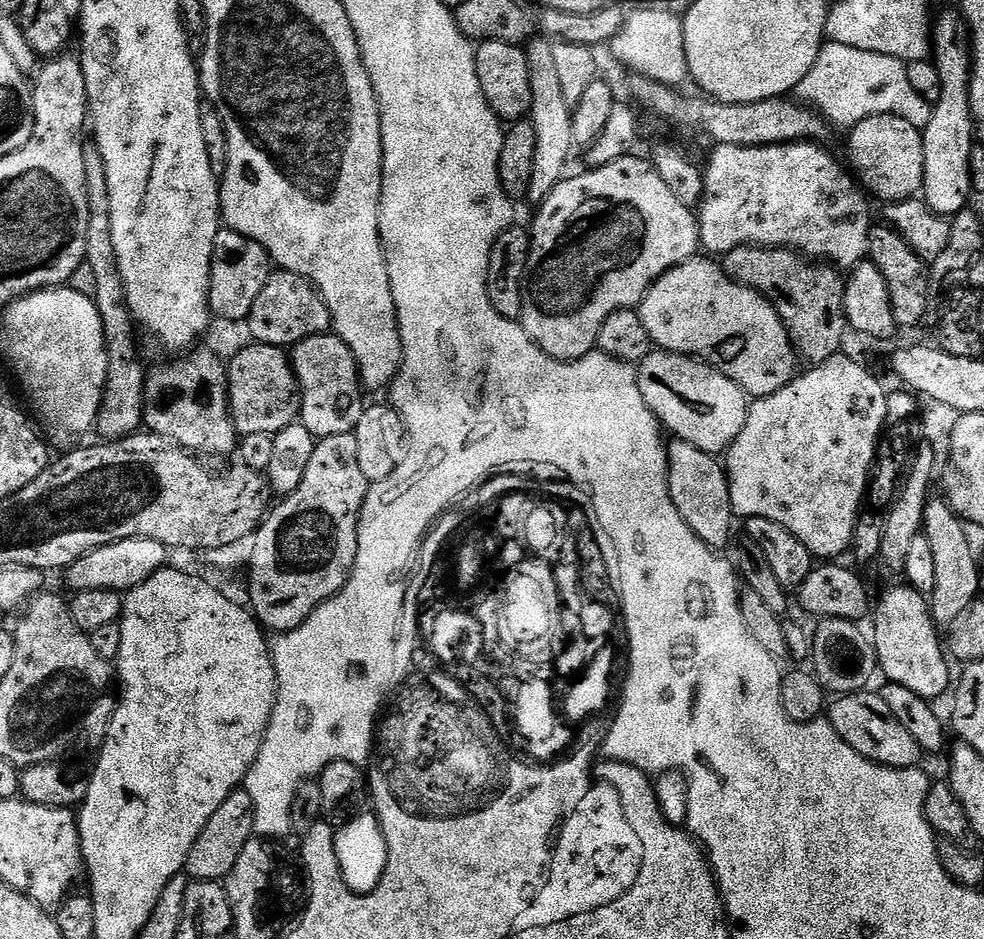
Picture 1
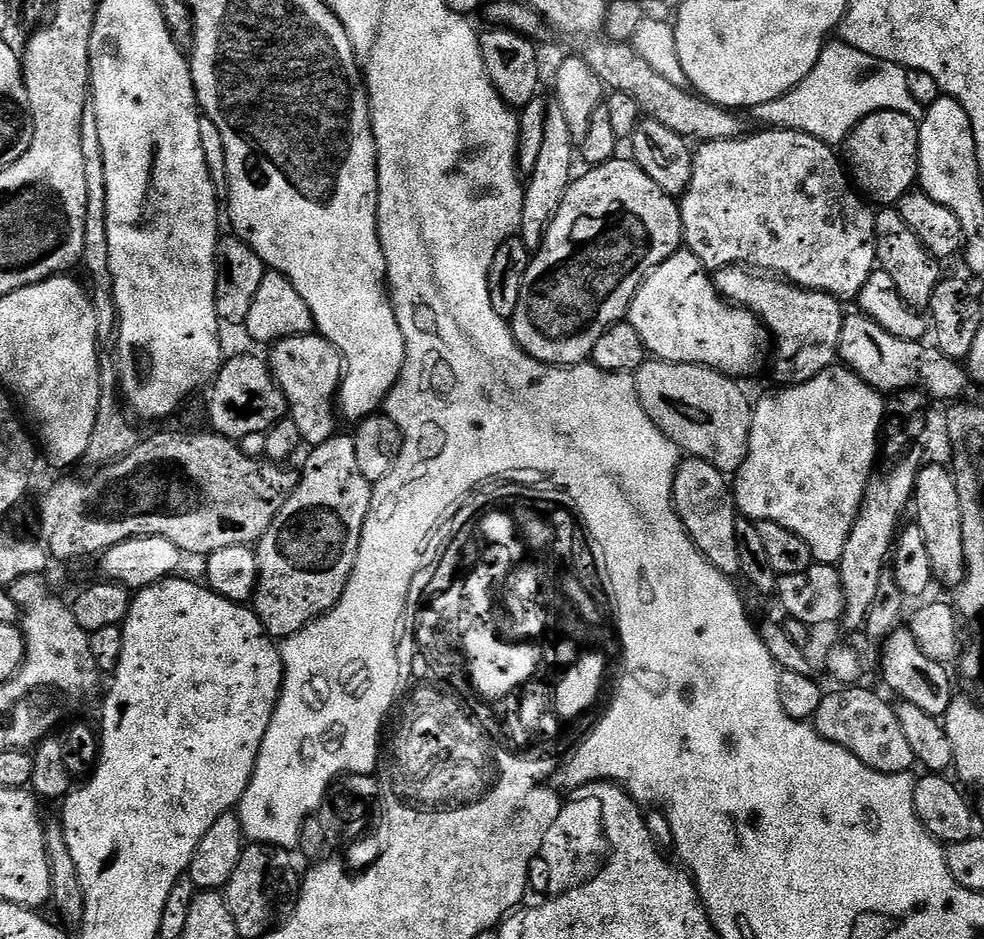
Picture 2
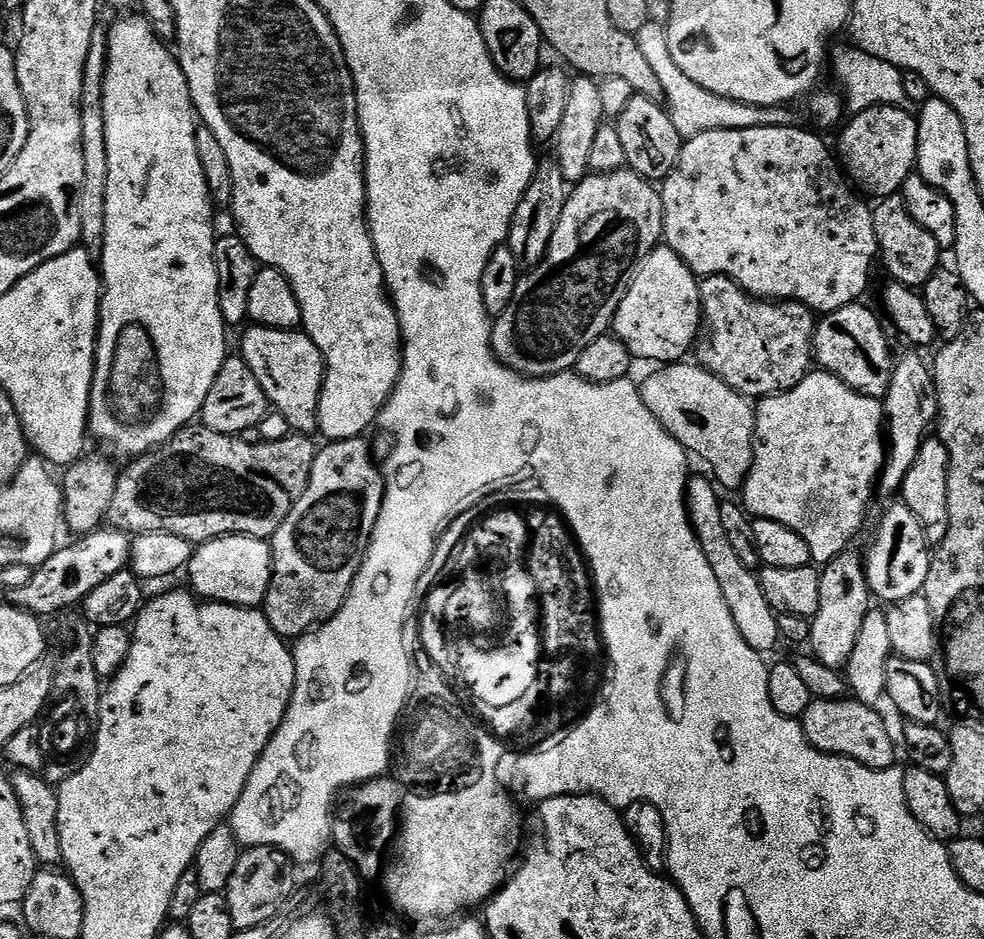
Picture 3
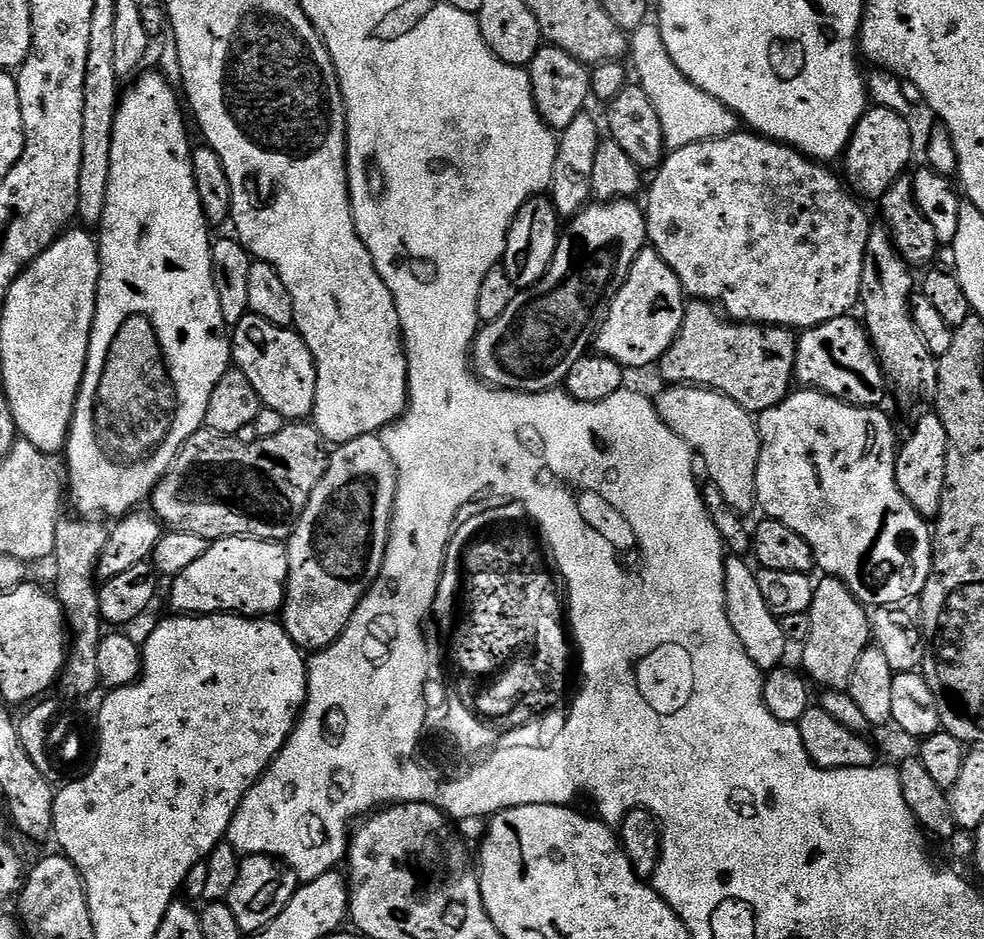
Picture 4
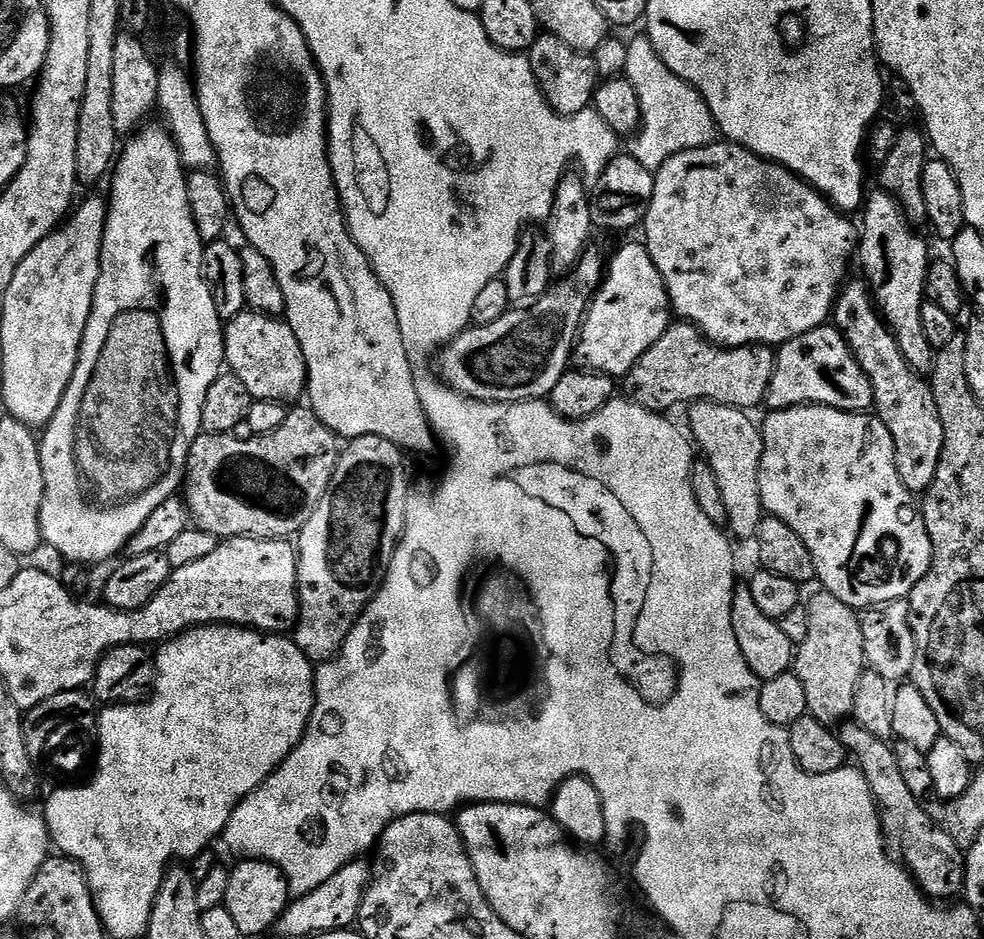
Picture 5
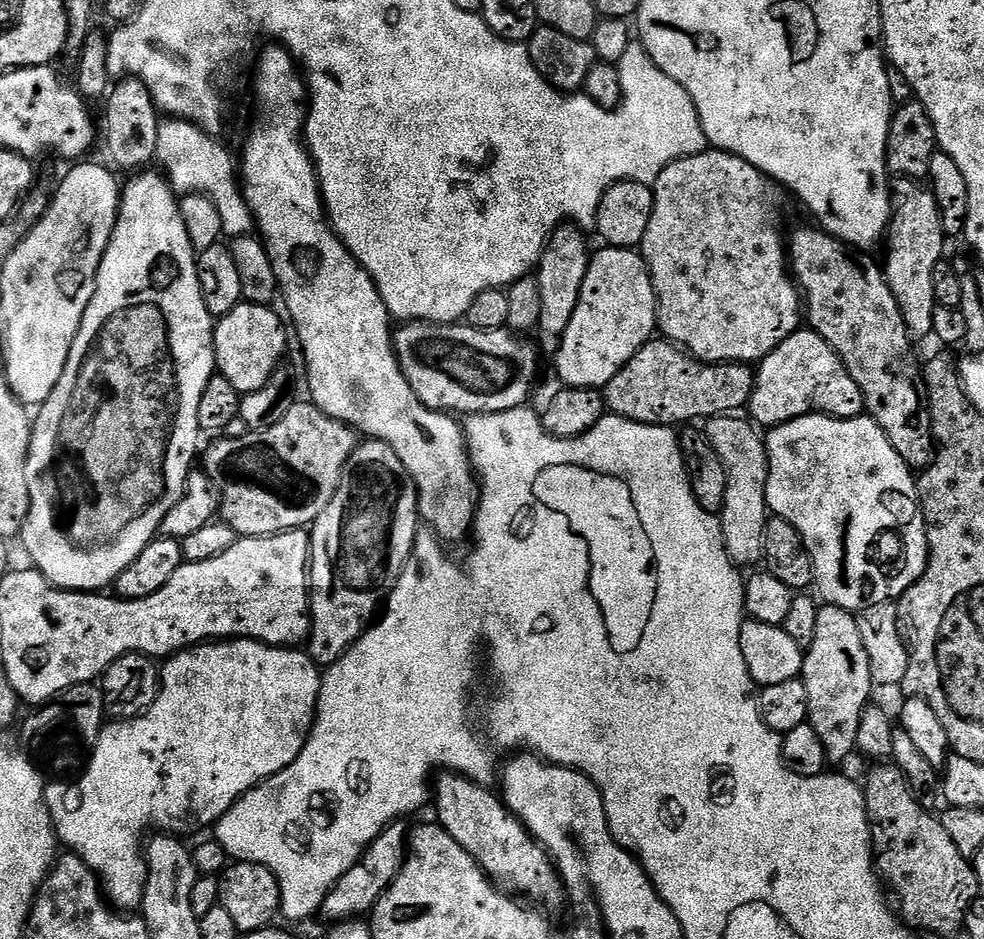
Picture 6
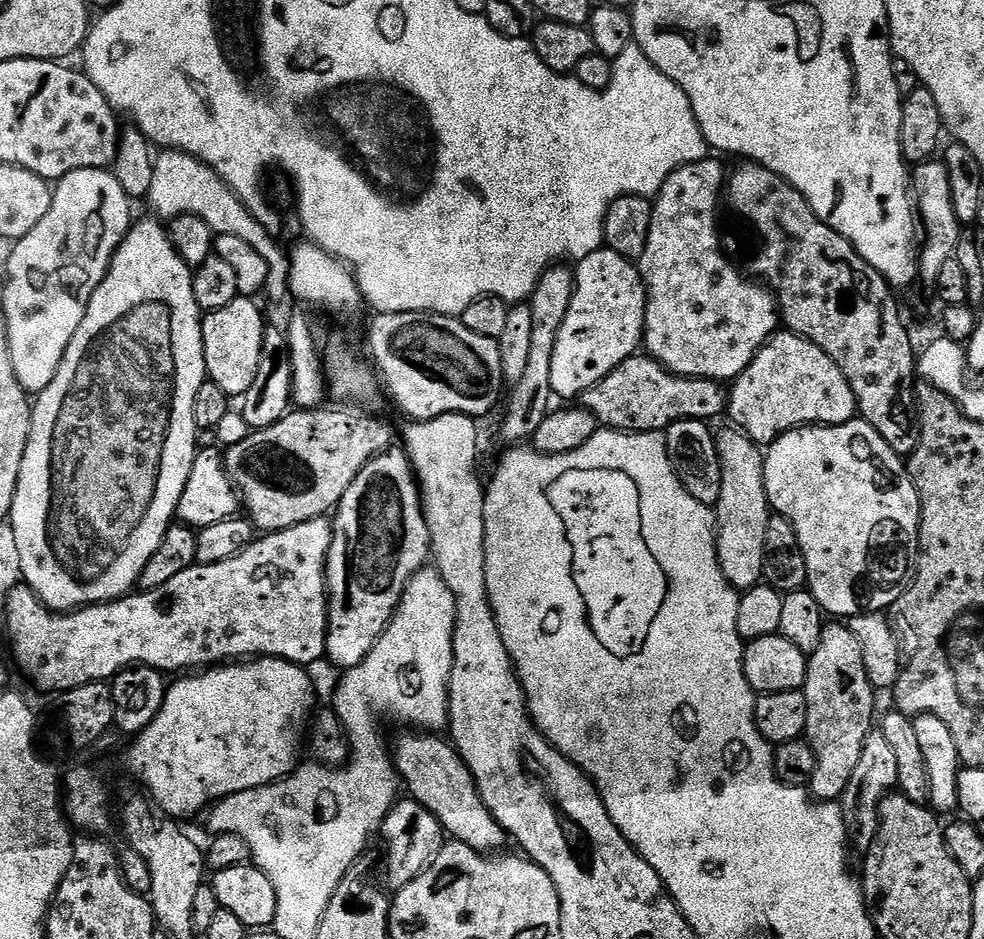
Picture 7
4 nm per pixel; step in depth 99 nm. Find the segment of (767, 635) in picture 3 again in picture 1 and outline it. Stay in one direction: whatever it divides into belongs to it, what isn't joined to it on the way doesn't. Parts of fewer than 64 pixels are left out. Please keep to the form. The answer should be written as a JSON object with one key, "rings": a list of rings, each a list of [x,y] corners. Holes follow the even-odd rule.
{"rings":[[[673,439],[667,445],[666,451],[668,454],[670,498],[674,502],[678,514],[682,514],[682,522],[686,522],[686,526],[690,526],[690,530],[694,530],[696,537],[708,548],[724,550],[724,547],[728,544],[728,539],[732,536],[732,520],[734,521],[732,503],[730,502],[730,486],[728,485],[728,474],[725,465],[717,457],[698,450],[698,446],[690,446],[690,442],[685,440]]]}

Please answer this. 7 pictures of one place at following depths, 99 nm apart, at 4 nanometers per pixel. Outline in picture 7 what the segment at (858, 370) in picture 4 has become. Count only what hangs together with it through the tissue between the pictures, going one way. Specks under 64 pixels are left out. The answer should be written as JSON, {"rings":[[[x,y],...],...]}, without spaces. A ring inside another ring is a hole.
{"rings":[[[787,330],[777,331],[767,344],[760,347],[758,355],[752,359],[750,366],[746,366],[744,373],[736,377],[731,388],[726,396],[727,419],[732,419],[729,421],[735,427],[761,446],[774,443],[783,432],[788,432],[791,428],[845,424],[858,416],[854,390],[850,390],[850,382],[846,382],[846,374],[842,374],[842,370],[834,366],[834,358],[830,358],[830,354],[814,346],[814,342],[795,336]]]}

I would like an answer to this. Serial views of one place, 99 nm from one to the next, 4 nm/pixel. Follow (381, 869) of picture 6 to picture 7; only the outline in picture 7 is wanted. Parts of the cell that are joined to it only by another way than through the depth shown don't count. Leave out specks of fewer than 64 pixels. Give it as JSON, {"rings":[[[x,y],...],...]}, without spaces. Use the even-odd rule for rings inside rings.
{"rings":[[[411,798],[397,799],[396,805],[386,814],[378,836],[379,839],[388,840],[389,885],[387,884],[387,887],[393,893],[401,892],[406,886],[410,886],[410,882],[414,882],[414,878],[418,878],[418,874],[422,874],[427,870],[430,862],[434,862],[434,858],[440,853],[446,842],[446,833],[444,827],[438,822],[438,818],[434,814],[430,814],[430,810],[426,806],[422,806],[417,800]]]}

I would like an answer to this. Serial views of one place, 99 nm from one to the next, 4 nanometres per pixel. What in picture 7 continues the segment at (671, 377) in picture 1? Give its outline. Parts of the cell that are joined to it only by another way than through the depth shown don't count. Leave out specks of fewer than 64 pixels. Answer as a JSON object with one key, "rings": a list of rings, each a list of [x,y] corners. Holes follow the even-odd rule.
{"rings":[[[727,426],[715,433],[718,458],[722,466],[722,494],[714,505],[716,549],[722,574],[737,590],[755,588],[764,574],[764,547],[770,505],[764,485],[764,452],[745,432]]]}

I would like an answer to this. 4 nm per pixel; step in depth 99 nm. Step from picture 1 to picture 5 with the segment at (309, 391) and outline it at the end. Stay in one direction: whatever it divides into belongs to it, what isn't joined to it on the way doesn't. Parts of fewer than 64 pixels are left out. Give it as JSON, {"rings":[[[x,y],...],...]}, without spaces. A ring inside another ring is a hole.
{"rings":[[[245,310],[234,319],[227,321],[224,328],[224,358],[231,375],[237,376],[250,390],[253,401],[289,402],[305,395],[308,387],[308,367],[306,358],[302,354],[302,346],[298,338],[294,338],[294,330],[280,318],[264,316],[261,312]]]}

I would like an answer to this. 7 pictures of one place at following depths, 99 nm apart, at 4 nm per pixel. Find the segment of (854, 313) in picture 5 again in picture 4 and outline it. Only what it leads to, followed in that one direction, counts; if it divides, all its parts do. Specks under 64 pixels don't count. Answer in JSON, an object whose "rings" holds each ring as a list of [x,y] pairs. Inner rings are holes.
{"rings":[[[928,410],[925,416],[916,420],[912,433],[903,437],[896,454],[896,481],[898,490],[916,508],[916,513],[925,518],[935,518],[938,506],[942,504],[942,486],[946,482],[946,426],[942,426],[942,418],[935,411]]]}

